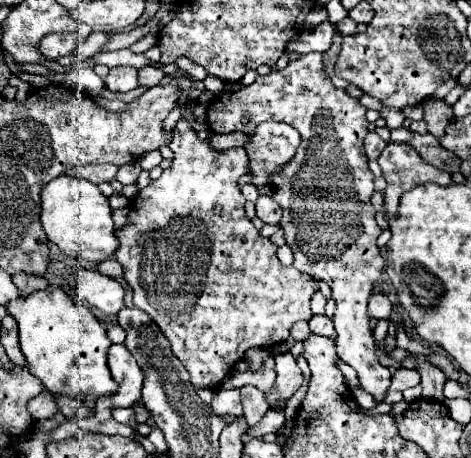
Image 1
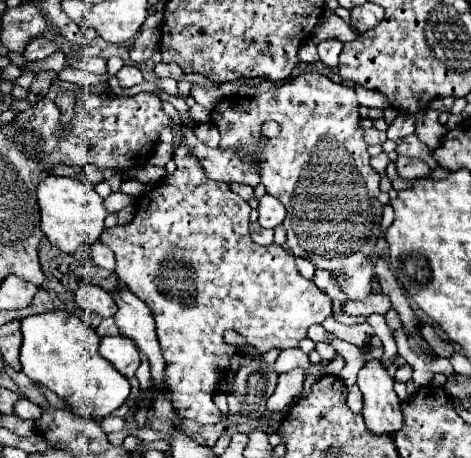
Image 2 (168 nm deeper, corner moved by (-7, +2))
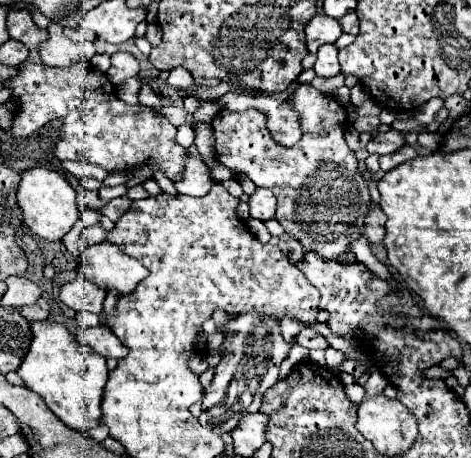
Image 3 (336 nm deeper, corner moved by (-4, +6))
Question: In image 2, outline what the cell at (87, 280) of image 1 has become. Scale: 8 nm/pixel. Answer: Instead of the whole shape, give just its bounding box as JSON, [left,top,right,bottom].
[75,283,117,317]

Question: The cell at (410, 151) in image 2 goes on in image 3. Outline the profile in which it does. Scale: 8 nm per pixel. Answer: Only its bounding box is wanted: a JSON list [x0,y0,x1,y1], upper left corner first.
[368,129,404,155]

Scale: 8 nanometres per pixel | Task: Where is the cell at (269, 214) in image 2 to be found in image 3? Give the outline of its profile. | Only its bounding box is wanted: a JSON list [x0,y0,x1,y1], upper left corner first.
[248,189,276,221]

